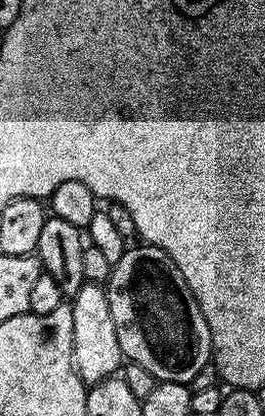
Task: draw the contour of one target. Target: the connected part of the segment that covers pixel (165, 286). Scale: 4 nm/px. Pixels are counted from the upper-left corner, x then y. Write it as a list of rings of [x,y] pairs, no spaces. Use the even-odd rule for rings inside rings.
[[[137,243],[134,249],[133,246],[126,248],[125,253],[112,267],[111,275],[107,279],[105,294],[111,307],[111,319],[115,322],[115,335],[119,335],[119,347],[121,348],[122,354],[132,364],[138,365],[139,367],[147,367],[147,371],[151,371],[151,375],[156,377],[158,381],[174,381],[175,383],[189,385],[195,379],[196,373],[203,371],[203,367],[210,364],[213,355],[213,340],[211,339],[211,331],[207,327],[207,319],[203,319],[203,311],[199,307],[199,303],[191,295],[191,291],[179,271],[179,267],[175,267],[175,263],[162,249],[144,243]]]

